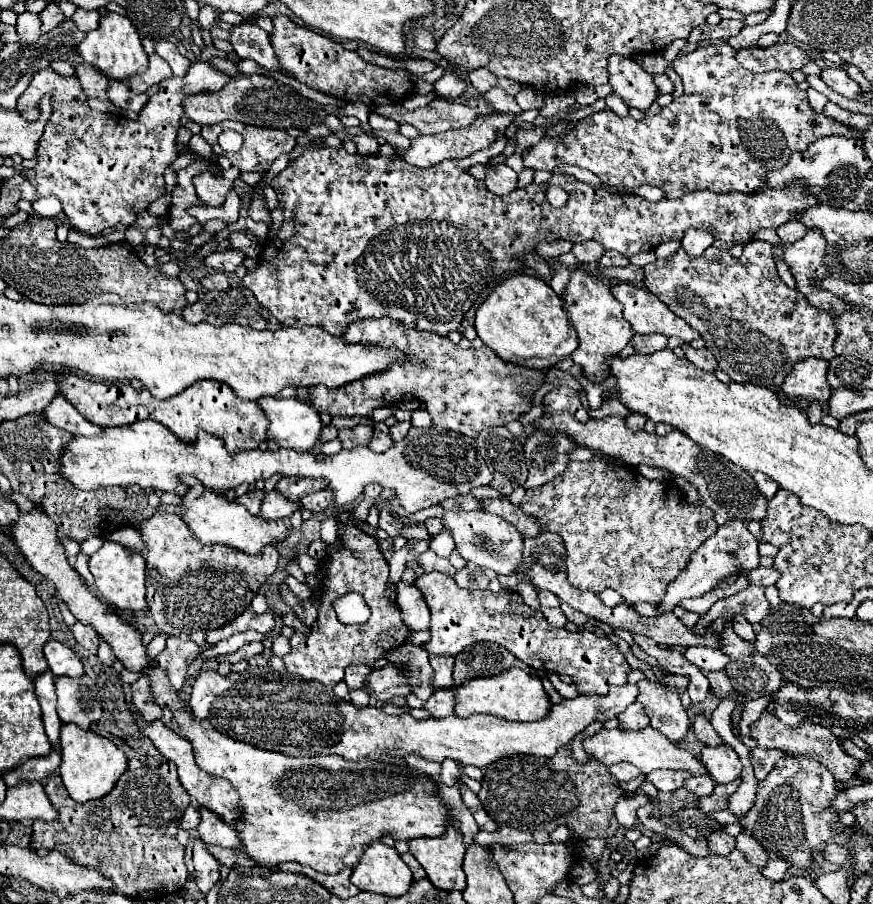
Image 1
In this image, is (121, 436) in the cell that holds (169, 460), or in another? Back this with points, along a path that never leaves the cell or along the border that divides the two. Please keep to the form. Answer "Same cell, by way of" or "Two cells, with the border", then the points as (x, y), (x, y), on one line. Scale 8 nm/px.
Same cell, by way of (150, 451)

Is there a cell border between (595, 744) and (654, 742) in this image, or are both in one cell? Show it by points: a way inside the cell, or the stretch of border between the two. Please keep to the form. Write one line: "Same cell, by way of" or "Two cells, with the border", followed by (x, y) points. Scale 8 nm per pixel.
Same cell, by way of (624, 743)

